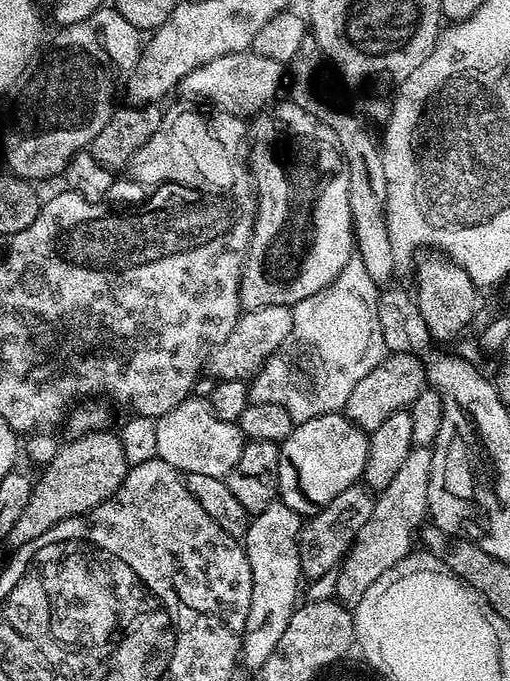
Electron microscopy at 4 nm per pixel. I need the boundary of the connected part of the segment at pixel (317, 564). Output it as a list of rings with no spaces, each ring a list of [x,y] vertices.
[[[357,482],[350,485],[334,502],[321,508],[303,521],[298,542],[300,555],[300,574],[305,581],[315,582],[324,576],[331,576],[340,567],[340,561],[352,548],[356,535],[370,522],[370,514],[376,505],[376,496],[363,483]]]

